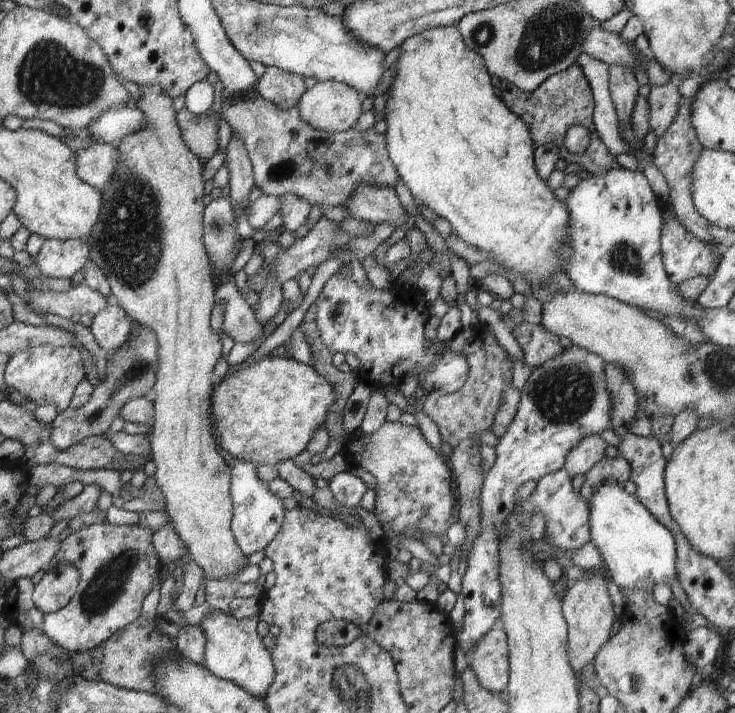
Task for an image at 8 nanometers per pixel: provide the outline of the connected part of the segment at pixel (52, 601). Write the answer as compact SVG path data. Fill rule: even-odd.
M63 563L49 568L38 588L33 591L33 603L43 613L53 613L73 597L79 585L79 572L72 563Z

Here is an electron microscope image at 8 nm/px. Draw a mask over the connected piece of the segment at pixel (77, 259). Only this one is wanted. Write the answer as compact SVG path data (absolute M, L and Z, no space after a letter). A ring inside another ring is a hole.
M44 239L38 256L38 268L46 277L71 279L88 262L89 247L80 239Z

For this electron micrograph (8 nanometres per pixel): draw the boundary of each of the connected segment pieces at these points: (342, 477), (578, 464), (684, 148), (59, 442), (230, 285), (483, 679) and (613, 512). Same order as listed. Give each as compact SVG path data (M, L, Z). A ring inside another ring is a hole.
M348 470L332 476L328 481L328 486L328 490L342 507L360 506L362 497L368 490L364 481Z
M600 435L585 436L576 448L566 456L564 470L570 478L576 474L586 474L595 464L605 457L607 442Z
M688 97L681 98L674 120L664 131L664 134L657 138L656 146L652 153L653 163L662 172L664 178L666 178L670 190L671 208L675 213L675 219L701 241L716 245L715 241L711 238L709 222L701 214L698 214L691 197L691 170L695 158L698 158L698 154L703 149L702 143L698 140L691 123L691 101Z
M141 325L141 332L129 343L127 349L118 350L107 355L106 377L93 390L90 400L81 405L71 405L51 423L49 442L59 451L65 451L77 442L89 436L104 435L110 424L118 418L122 405L127 400L146 396L152 390L158 366L158 341L154 332Z
M227 276L215 291L215 305L219 305L223 312L221 332L228 334L235 343L259 339L264 327L256 320L252 306L242 296L234 277Z
M499 625L490 629L465 654L479 683L490 692L502 693L509 683L507 636Z
M606 481L594 491L594 494L591 494L587 507L591 541L604 559L605 574L609 580L614 581L620 590L644 590L663 582L671 587L672 579L674 576L677 577L675 538L663 524L658 522L657 518L654 518L653 514L650 514L649 510L646 510L635 495L626 493L624 487L616 481Z

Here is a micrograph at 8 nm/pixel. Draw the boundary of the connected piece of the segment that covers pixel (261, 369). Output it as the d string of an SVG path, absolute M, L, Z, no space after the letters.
M263 357L258 361L254 361L248 366L240 367L234 374L232 372L226 373L224 378L219 382L217 386L213 386L210 393L211 400L211 424L215 434L220 438L220 446L224 452L228 452L234 459L240 459L249 463L252 463L255 467L258 465L272 465L278 464L281 460L288 460L294 458L302 450L306 448L308 441L311 439L311 434L319 427L325 424L325 418L327 415L327 408L334 402L334 391L329 380L326 380L323 376L320 376L314 370L312 365L305 365L301 362L297 362L296 359L290 357Z

